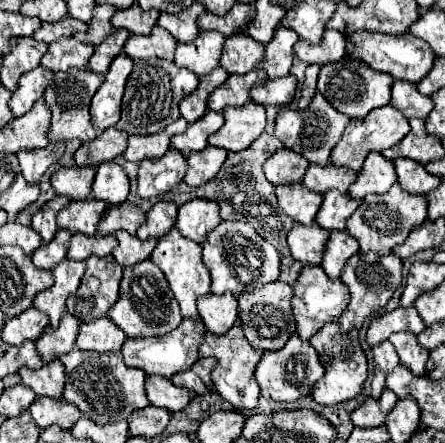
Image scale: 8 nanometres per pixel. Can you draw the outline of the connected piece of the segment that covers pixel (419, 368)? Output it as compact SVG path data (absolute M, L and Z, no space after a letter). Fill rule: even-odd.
M394 333L390 343L396 347L400 363L406 365L414 375L424 375L424 365L428 361L428 349L424 349L414 333Z

